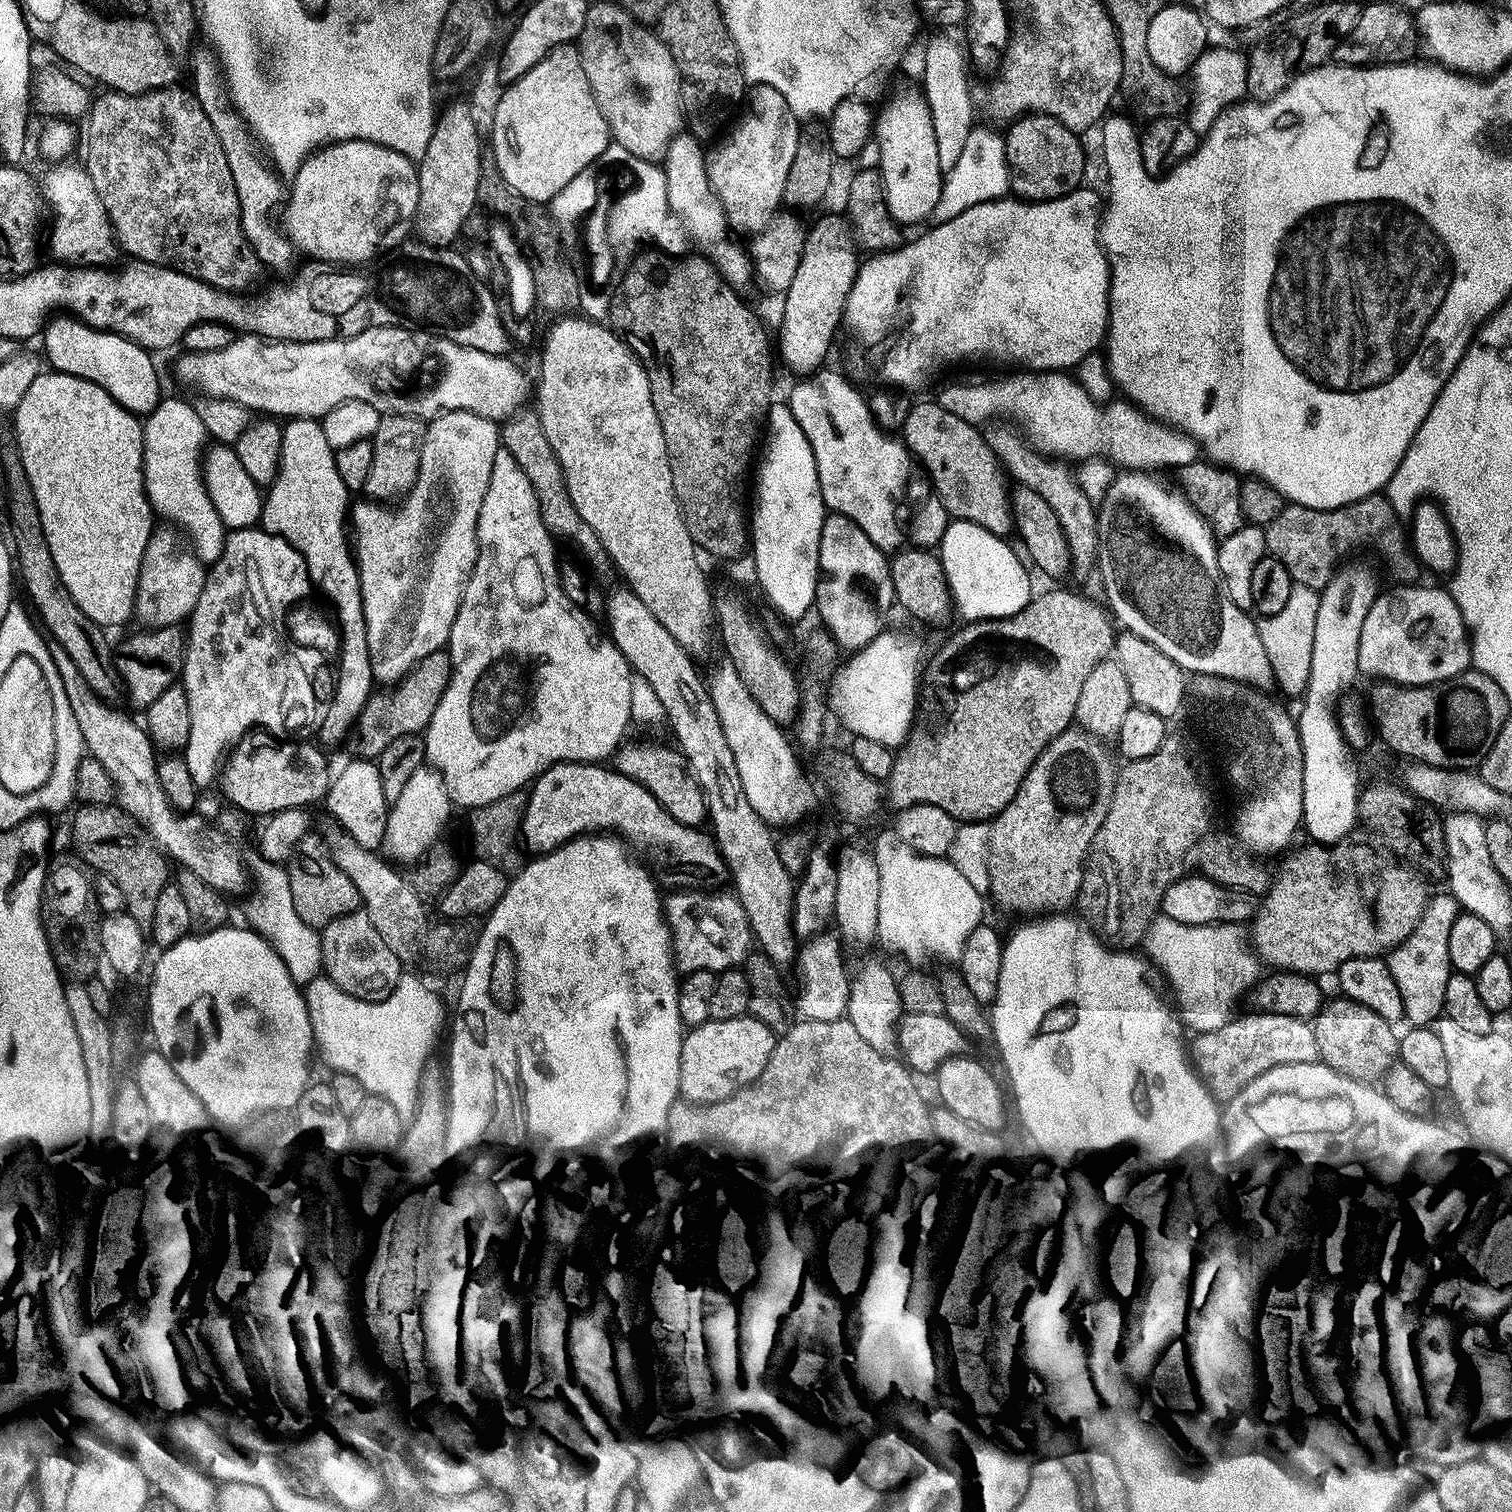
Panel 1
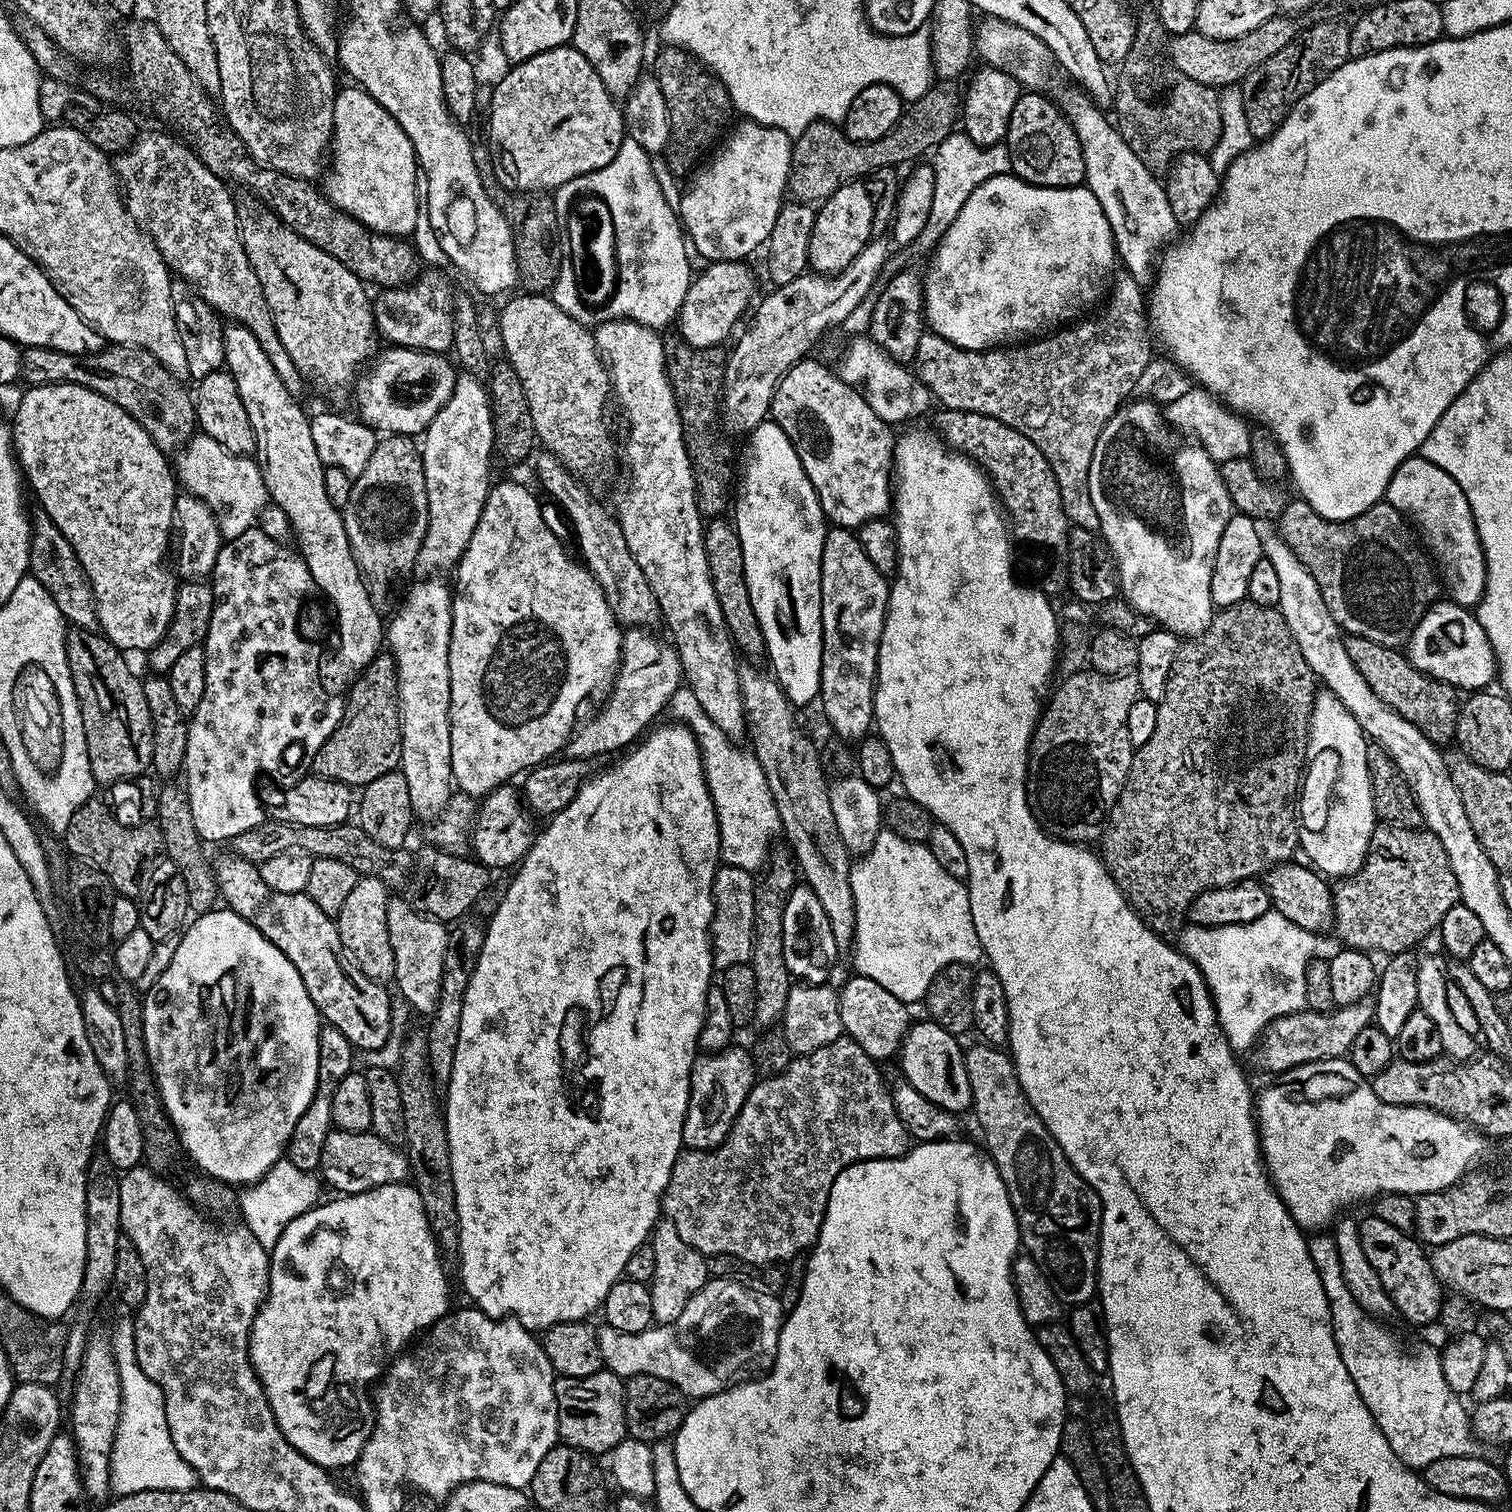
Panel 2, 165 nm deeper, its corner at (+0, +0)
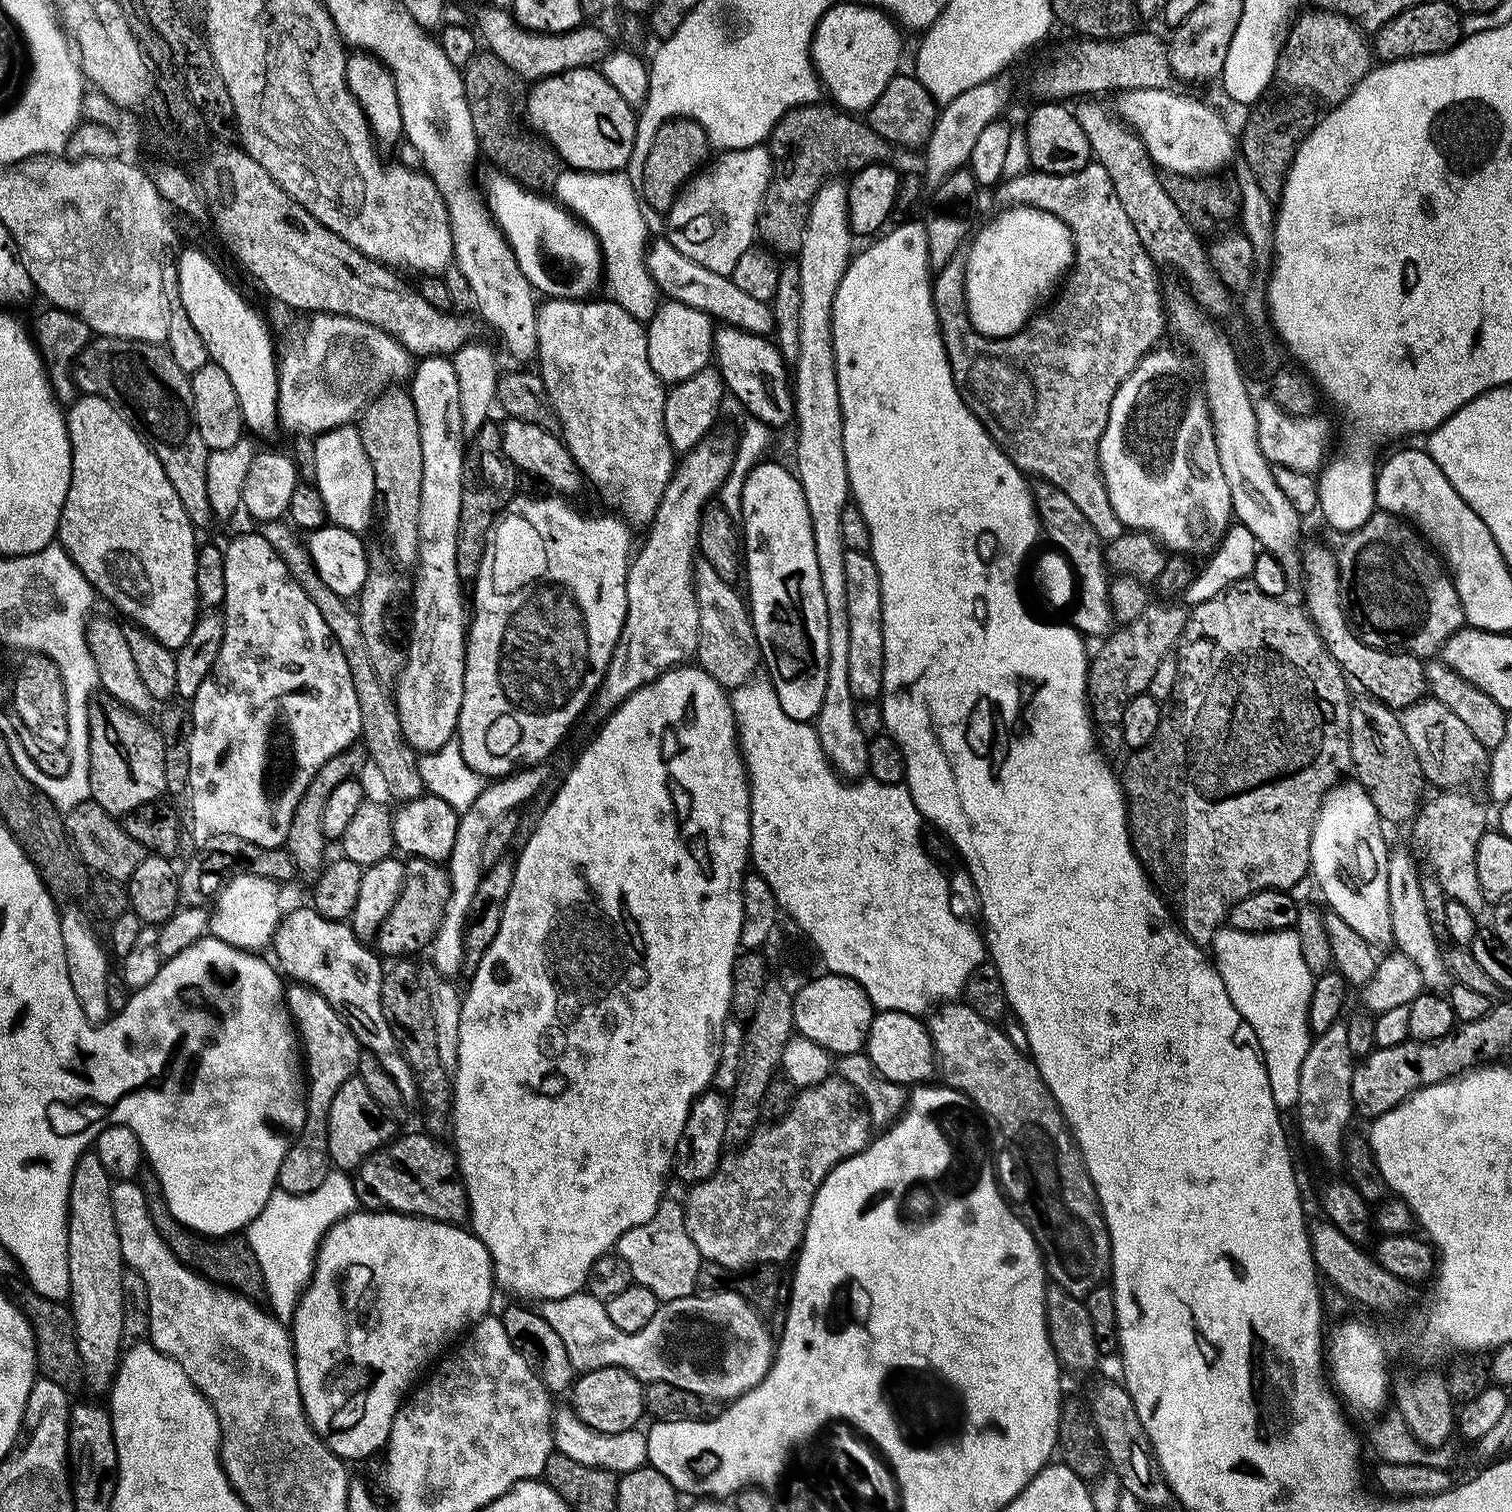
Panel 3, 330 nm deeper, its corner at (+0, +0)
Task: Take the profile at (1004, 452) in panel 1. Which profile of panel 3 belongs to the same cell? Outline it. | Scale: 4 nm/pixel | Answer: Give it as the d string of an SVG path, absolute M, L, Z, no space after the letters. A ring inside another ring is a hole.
M1089 162L1082 170L1061 176L1049 172L1029 170L1017 176L1007 177L996 190L996 200L1000 206L1037 208L1043 212L1049 212L1051 216L1057 216L1060 221L1067 224L1068 230L1072 234L1074 259L1070 271L1063 277L1062 287L1055 293L1051 303L1039 314L1033 315L1032 319L1013 336L983 336L982 333L973 328L972 321L968 319L968 303L964 297L965 261L963 259L951 260L948 265L939 269L932 282L932 301L944 349L950 362L952 377L957 390L960 391L960 397L966 402L966 406L980 419L982 426L992 436L993 442L1016 463L1017 468L1028 474L1033 472L1034 475L1040 476L1036 478L1039 478L1043 483L1051 484L1052 487L1062 490L1062 494L1066 494L1066 498L1070 498L1070 502L1074 502L1074 506L1078 506L1078 510L1082 510L1082 518L1086 518L1086 522L1090 522L1090 526L1094 526L1101 541L1116 540L1126 529L1124 523L1118 518L1118 514L1114 514L1114 508L1110 506L1110 498L1106 494L1106 486L1100 473L1100 439L1106 430L1106 422L1110 418L1110 406L1114 402L1114 394L1118 394L1122 382L1138 366L1140 359L1161 343L1160 335L1163 334L1164 328L1166 332L1166 300L1165 297L1160 297L1160 286L1156 282L1157 265L1142 246L1136 233L1136 227L1130 222L1130 218L1126 218L1126 210L1122 210L1122 202L1118 202L1118 194L1110 182L1110 174L1106 174L1106 170L1101 164Z

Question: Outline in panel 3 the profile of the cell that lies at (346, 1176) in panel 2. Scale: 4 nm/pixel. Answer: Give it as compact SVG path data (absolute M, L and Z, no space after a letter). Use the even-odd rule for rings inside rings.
M420 1130L402 1136L367 1156L355 1169L357 1201L368 1210L402 1212L405 1216L424 1216L445 1222L463 1221L468 1215L468 1195L460 1179L455 1151Z

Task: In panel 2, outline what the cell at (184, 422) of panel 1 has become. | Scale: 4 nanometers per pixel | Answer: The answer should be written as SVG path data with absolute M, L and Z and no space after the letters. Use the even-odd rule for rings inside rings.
M203 434L193 435L180 449L174 460L174 475L187 495L196 496L211 506L225 541L257 527L262 510L270 503L259 463L252 456L230 454L230 450L218 446L214 438Z

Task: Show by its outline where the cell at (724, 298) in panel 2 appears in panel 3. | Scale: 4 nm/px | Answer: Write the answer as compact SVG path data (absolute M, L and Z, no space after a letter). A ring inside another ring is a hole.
M665 299L657 307L652 319L647 321L646 358L650 358L650 370L658 374L665 385L673 386L709 367L714 356L712 338L714 320L707 312L688 306L677 300Z

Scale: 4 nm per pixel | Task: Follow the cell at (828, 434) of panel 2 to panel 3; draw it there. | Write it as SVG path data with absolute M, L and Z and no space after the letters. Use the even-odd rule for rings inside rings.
M720 326L715 329L712 346L714 349L714 367L724 381L725 389L742 407L748 411L747 415L753 420L761 420L769 429L777 430L783 424L791 425L794 420L794 388L790 383L790 372L786 367L784 356L780 349L768 336L759 336L753 332L744 332L740 328Z

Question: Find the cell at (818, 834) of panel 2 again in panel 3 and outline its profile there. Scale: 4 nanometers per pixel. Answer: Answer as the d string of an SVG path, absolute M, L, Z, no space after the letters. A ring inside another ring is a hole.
M703 558L697 559L692 569L692 584L696 588L696 601L698 602L698 646L696 647L695 659L699 667L705 668L726 690L735 690L747 685L748 681L757 675L756 667L759 669L762 664L760 650L756 646L756 631L752 628L752 617L749 605L745 597L740 596L732 589L733 585L710 566L710 562Z

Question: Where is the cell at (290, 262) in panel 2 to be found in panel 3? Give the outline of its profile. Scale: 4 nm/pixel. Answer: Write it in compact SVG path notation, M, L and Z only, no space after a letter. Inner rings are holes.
M393 386L380 393L358 417L362 446L366 446L366 458L374 470L374 482L378 504L384 507L384 536L392 556L402 567L411 569L418 561L418 510L422 502L422 434L418 434L418 414L407 391Z

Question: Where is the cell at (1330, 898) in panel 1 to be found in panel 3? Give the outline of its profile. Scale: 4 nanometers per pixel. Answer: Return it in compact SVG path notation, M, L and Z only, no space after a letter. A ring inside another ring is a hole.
M1440 790L1421 803L1420 811L1411 821L1412 840L1424 848L1427 871L1436 877L1448 900L1456 900L1474 914L1486 907L1482 886L1478 886L1476 850L1482 834L1489 827L1484 808L1468 790Z

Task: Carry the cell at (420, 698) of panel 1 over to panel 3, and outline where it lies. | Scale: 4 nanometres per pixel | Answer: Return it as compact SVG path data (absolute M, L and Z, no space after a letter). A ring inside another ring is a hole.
M353 746L344 752L339 752L334 758L330 758L320 767L318 774L314 774L314 778L310 778L310 786L306 786L306 792L302 794L302 798L298 802L298 810L294 810L294 818L290 822L290 834L286 845L286 851L299 875L301 873L309 880L314 880L319 875L319 871L326 862L326 855L324 856L326 837L322 826L322 814L326 810L326 802L330 798L334 786L353 779L357 775L356 771L359 770L360 763L365 763L365 760L365 749Z

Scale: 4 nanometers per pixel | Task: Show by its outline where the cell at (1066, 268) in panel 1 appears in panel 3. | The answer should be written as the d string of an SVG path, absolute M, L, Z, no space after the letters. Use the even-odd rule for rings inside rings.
M1008 206L974 236L964 266L968 319L983 336L1013 336L1053 295L1062 277L1071 269L1072 234L1067 224L1049 212L1027 206Z

